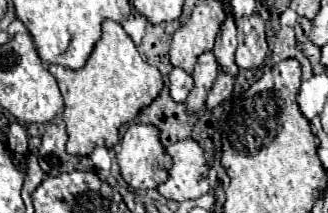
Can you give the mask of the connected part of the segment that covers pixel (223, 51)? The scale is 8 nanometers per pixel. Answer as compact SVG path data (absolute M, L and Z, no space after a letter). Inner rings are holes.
M227 16L221 32L217 34L213 54L217 56L217 62L223 68L223 72L227 72L231 76L237 76L237 72L239 72L239 66L235 64L235 48L237 48L235 22L233 22L231 16Z

